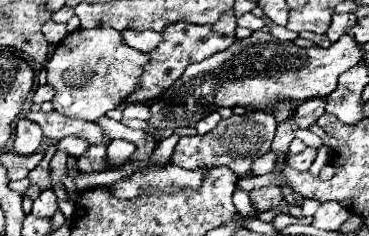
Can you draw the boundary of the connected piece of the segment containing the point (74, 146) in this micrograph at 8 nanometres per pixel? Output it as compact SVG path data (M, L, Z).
M64 137L62 141L56 143L56 149L58 149L58 151L66 151L68 155L80 157L80 155L88 149L88 143L82 141L80 137Z

